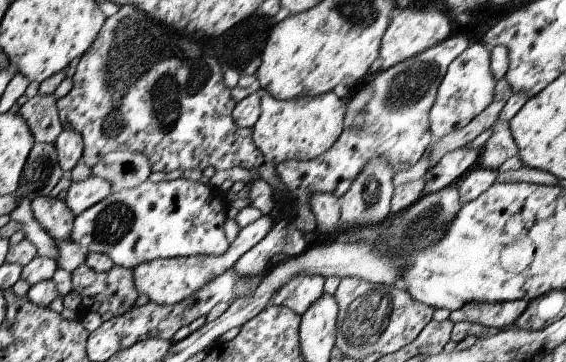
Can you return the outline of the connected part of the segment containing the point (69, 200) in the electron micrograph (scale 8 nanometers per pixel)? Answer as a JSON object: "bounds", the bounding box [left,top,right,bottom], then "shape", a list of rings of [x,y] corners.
{"bounds":[64,175,112,216],"shape":[[[91,175],[83,182],[72,182],[64,199],[73,216],[79,216],[94,204],[112,193],[111,184],[103,178]]]}

